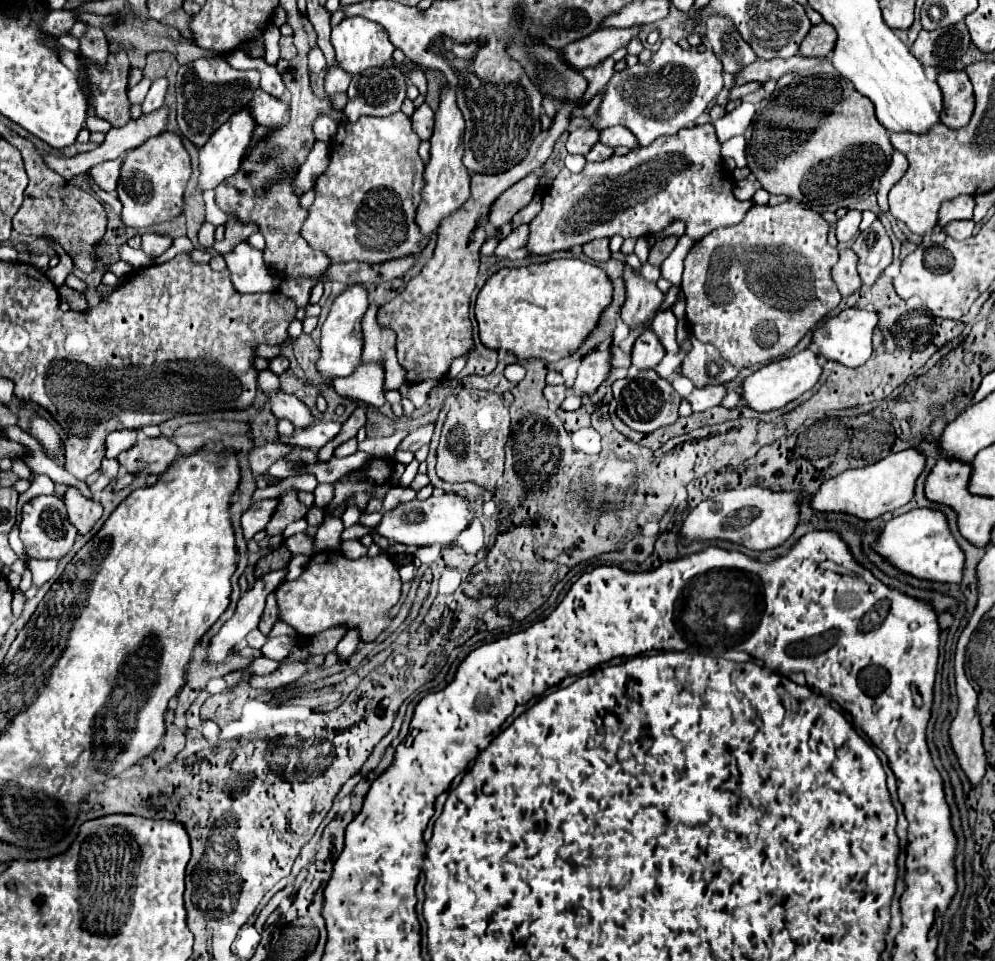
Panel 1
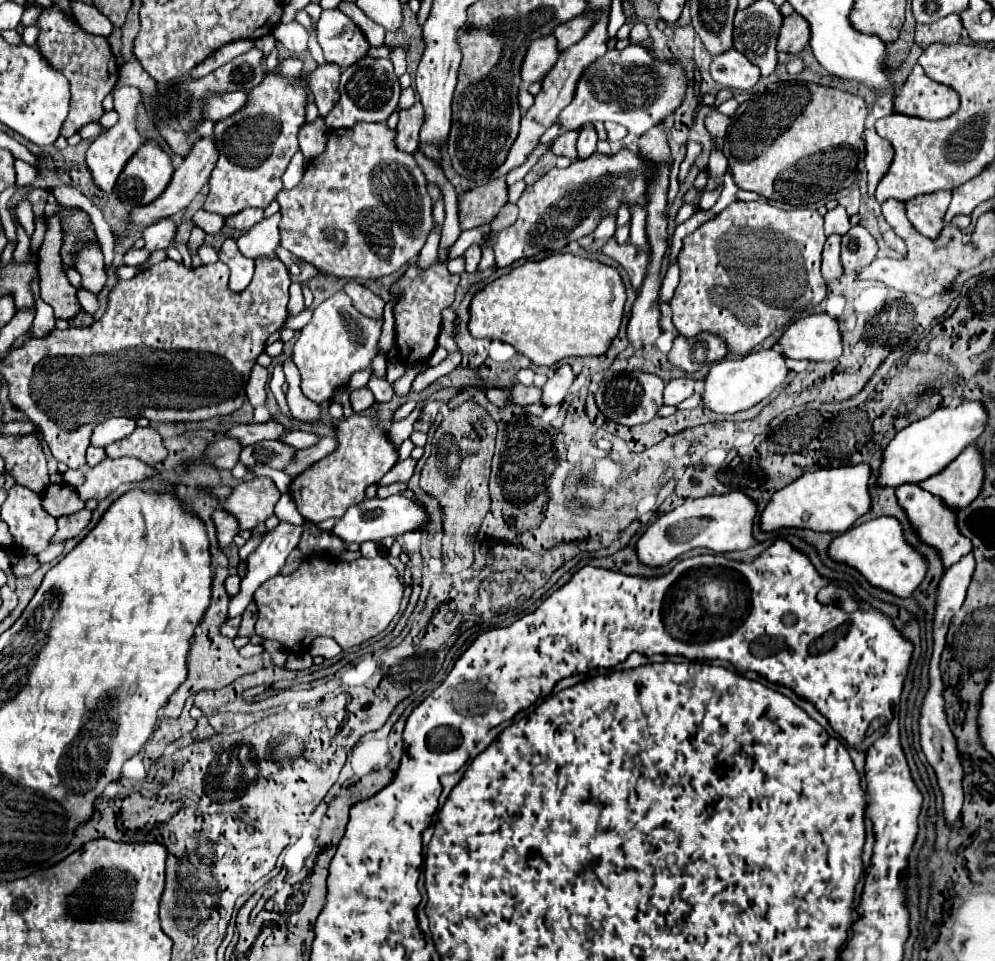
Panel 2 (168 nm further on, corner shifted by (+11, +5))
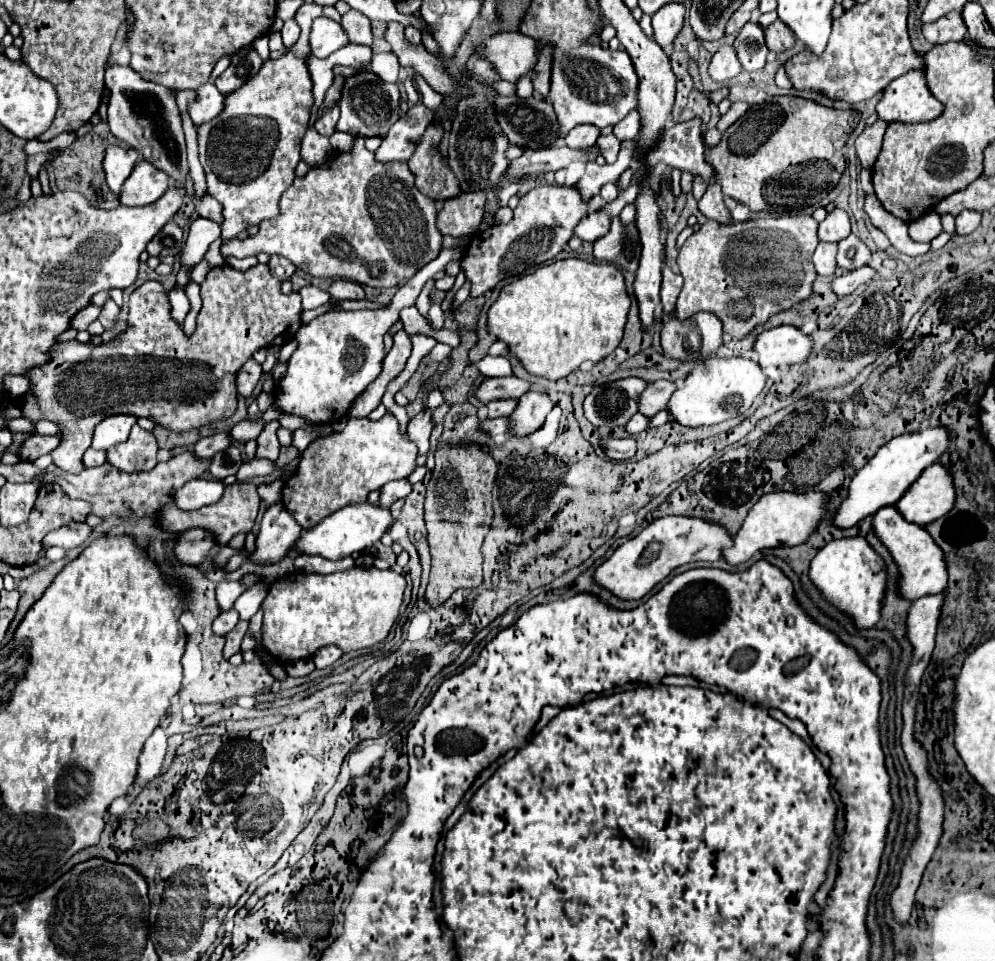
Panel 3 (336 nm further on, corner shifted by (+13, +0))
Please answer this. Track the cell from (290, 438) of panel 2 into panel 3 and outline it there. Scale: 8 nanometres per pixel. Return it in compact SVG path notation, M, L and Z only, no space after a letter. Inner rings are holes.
M274 420L266 422L260 436L256 438L256 458L266 458L266 460L276 460L280 454L280 444L274 434Z

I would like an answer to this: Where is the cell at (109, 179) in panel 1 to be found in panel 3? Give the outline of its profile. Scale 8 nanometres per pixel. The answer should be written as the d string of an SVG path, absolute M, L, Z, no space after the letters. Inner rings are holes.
M112 146L106 152L104 158L104 172L106 172L106 182L112 188L112 192L120 192L122 184L126 182L126 178L132 174L136 162L140 160L140 154L132 148L120 148L120 146Z

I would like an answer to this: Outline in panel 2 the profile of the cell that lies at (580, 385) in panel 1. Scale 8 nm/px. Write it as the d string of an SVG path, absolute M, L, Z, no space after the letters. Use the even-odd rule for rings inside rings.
M568 363L560 365L560 367L556 369L554 377L550 377L548 383L542 387L542 403L544 403L546 407L556 405L556 403L562 403L562 401L566 399L566 395L568 395L568 389L570 389L572 383L574 383L574 379L576 379L574 369L572 369Z

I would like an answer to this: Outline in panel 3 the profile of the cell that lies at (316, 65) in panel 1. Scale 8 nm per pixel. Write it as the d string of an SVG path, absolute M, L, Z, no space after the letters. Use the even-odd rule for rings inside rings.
M286 20L284 26L282 26L282 30L280 30L280 34L282 34L284 46L290 48L292 44L296 44L296 40L298 40L298 36L300 36L300 26L298 26L298 22L296 22L296 20Z

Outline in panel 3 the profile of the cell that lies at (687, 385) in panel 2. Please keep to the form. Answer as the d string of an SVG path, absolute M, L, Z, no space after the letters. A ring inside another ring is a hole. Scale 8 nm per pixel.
M668 380L648 382L644 392L640 394L638 412L644 414L644 416L654 416L656 412L664 410L664 404L668 402L668 396L672 396L672 388L676 388L676 386L674 386L674 382L668 382Z

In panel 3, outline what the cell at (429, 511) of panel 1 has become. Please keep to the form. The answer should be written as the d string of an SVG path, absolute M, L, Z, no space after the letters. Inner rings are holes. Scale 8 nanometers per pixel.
M364 502L364 504L344 506L342 510L324 518L320 524L304 530L300 534L300 538L294 542L292 550L298 554L310 554L310 556L322 556L328 560L340 560L340 558L346 558L354 552L362 552L366 548L372 548L382 538L382 534L388 530L388 526L392 522L394 520L392 520L390 510L382 510L374 504Z

